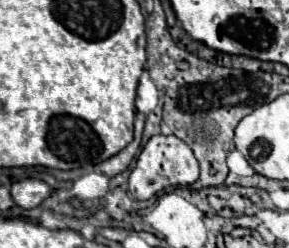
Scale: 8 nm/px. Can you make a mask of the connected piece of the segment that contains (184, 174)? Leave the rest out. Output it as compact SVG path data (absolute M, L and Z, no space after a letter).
M159 134L159 136L153 136L143 146L139 160L137 160L137 164L129 176L129 194L135 200L149 200L165 188L191 186L197 178L199 178L199 162L197 162L193 150L173 134L169 134L169 136Z

